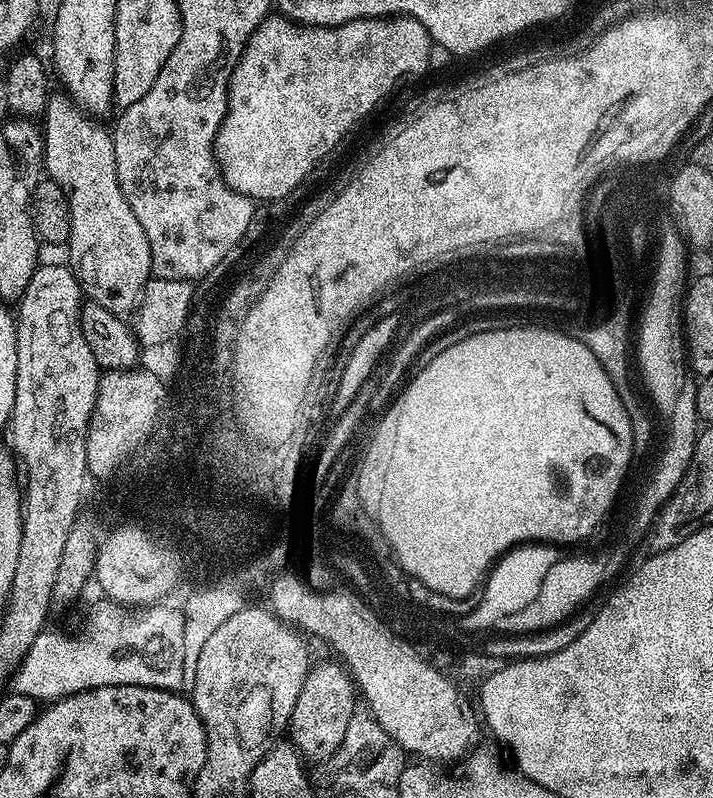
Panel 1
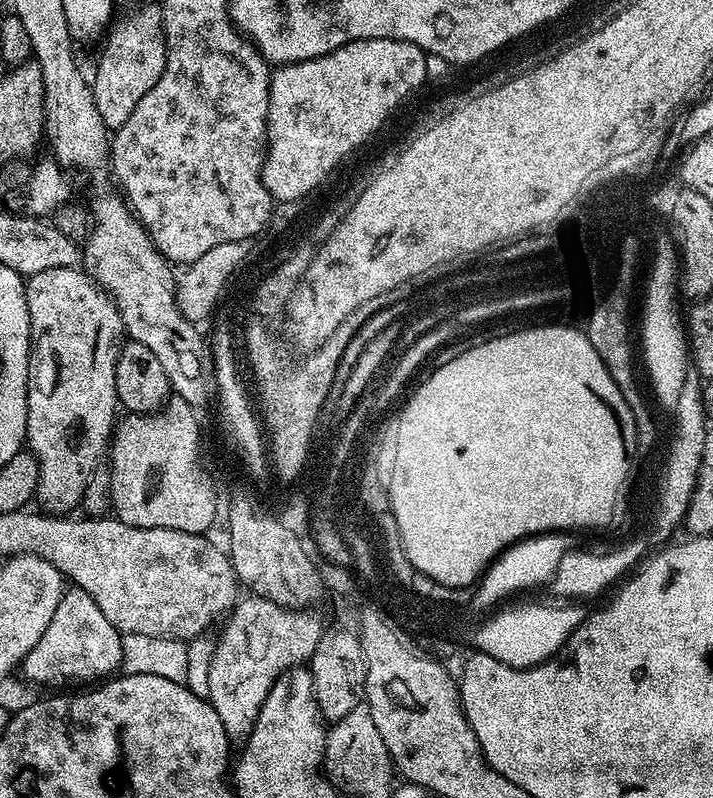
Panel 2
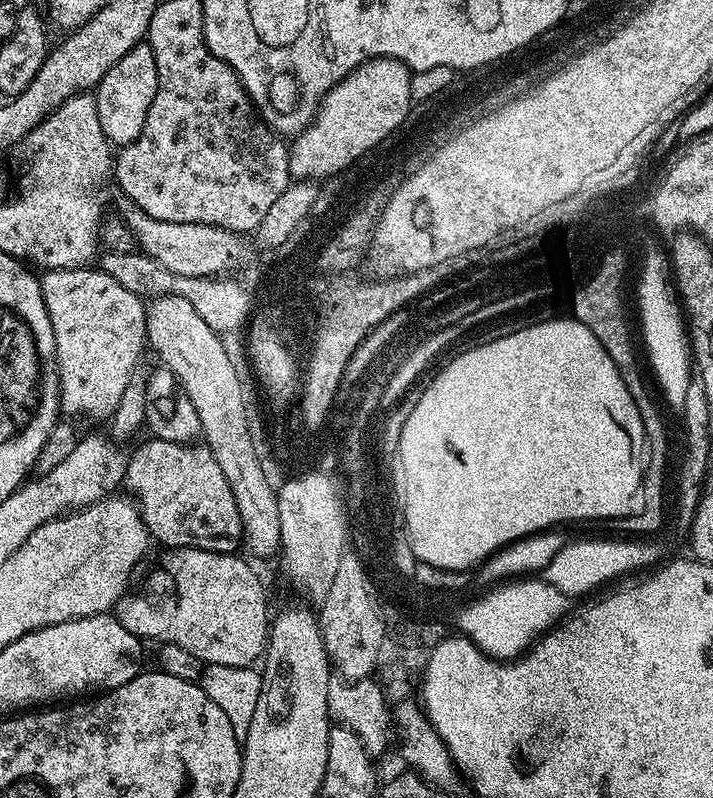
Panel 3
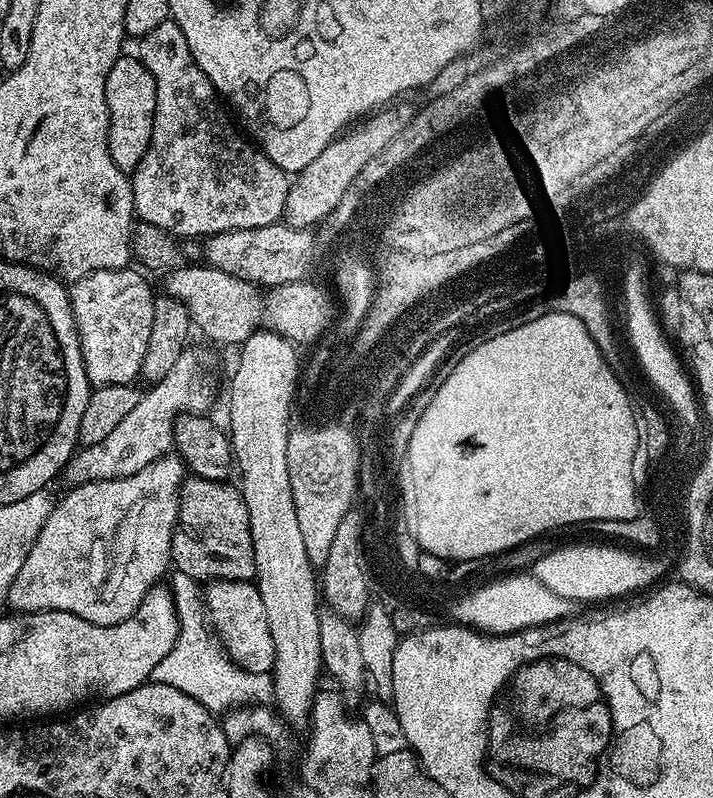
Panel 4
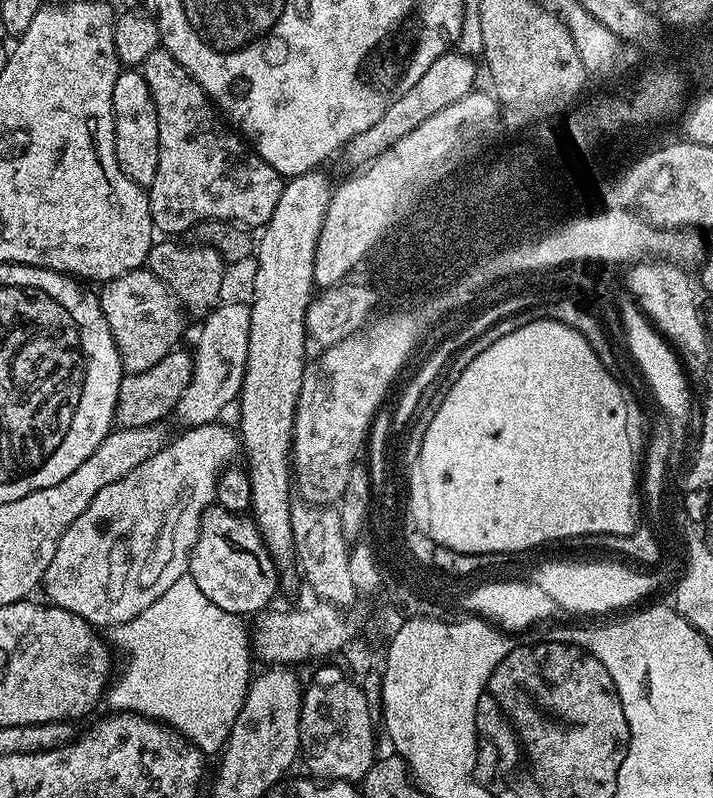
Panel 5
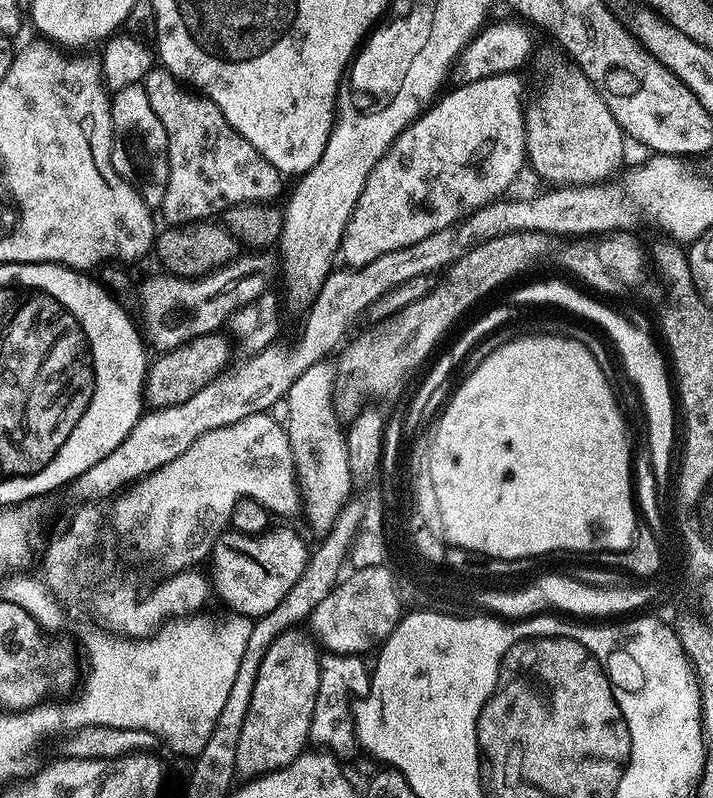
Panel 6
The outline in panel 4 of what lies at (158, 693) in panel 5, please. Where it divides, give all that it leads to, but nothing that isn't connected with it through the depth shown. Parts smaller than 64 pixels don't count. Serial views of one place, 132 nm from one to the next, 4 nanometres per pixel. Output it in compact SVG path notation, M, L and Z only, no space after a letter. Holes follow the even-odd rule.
M173 571L171 576L170 587L180 619L180 633L174 650L170 650L170 654L166 654L166 658L154 666L152 680L157 684L174 686L174 690L182 690L182 694L190 694L213 714L224 714L231 708L267 705L272 700L271 675L247 672L233 662L220 643L219 636L212 630L201 585L178 571Z

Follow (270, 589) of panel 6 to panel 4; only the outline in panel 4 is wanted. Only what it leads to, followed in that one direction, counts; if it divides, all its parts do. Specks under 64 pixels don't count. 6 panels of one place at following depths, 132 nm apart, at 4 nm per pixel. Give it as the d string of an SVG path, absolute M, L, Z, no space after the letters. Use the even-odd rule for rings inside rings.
M189 475L180 485L180 518L172 536L175 571L197 582L252 580L256 575L250 514L235 483Z

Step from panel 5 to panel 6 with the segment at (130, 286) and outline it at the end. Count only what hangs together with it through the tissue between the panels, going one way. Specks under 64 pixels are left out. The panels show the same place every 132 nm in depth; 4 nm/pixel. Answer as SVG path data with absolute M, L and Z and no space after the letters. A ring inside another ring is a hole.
M252 250L248 252L249 256L237 255L228 264L205 276L185 278L163 274L150 277L140 288L140 300L148 315L148 332L156 350L177 348L202 334L221 331L242 306L269 291L273 287L272 279L278 276L278 260L270 252Z

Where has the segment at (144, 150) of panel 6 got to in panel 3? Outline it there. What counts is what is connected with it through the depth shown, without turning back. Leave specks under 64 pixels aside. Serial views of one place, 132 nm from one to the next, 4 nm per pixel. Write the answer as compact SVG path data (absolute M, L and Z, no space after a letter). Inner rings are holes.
M146 42L134 46L130 54L125 54L119 62L110 66L94 89L98 122L105 138L116 146L133 144L138 134L142 134L146 114L150 114L150 102L154 102L154 94L159 88L154 50Z

